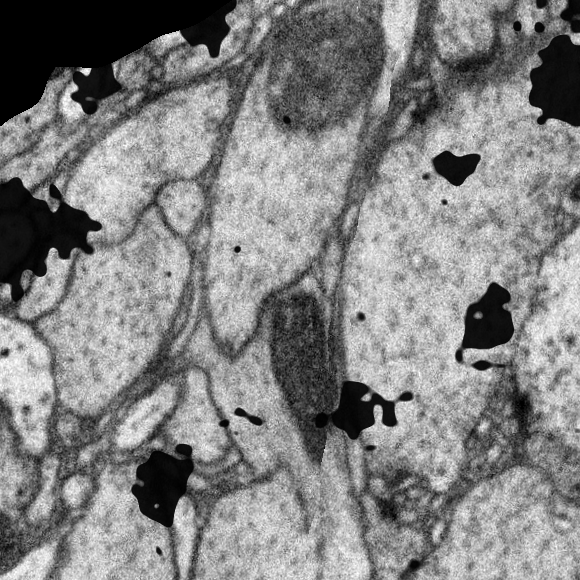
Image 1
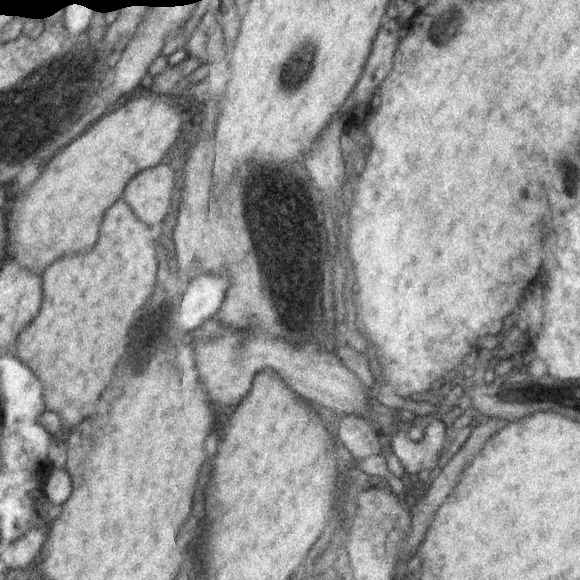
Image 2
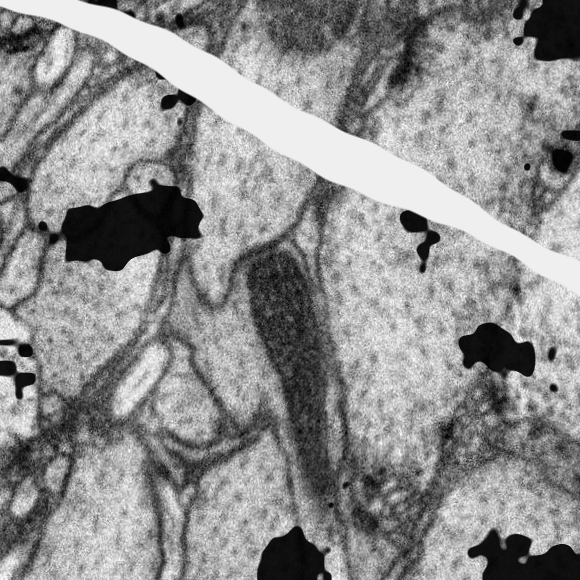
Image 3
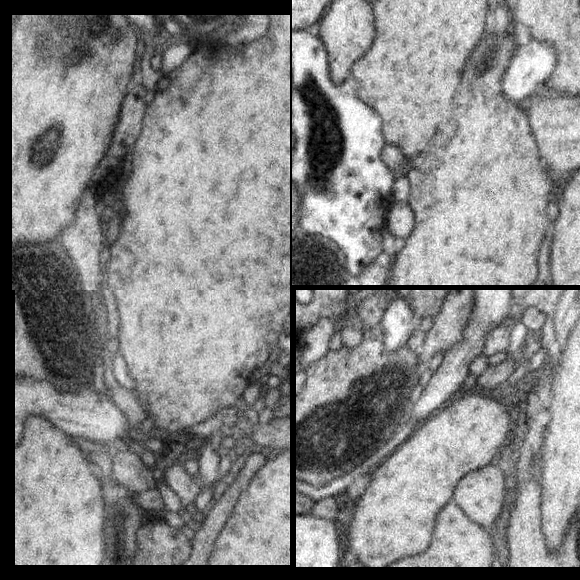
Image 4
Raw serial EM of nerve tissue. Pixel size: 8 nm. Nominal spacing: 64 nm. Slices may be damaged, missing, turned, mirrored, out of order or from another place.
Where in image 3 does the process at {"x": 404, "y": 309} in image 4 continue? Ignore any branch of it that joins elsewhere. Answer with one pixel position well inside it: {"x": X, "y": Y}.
{"x": 60, "y": 52}

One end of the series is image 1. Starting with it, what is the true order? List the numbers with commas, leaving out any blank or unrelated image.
1, 3, 4, 2

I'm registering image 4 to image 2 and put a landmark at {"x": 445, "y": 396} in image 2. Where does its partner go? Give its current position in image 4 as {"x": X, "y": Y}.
{"x": 217, "y": 427}

